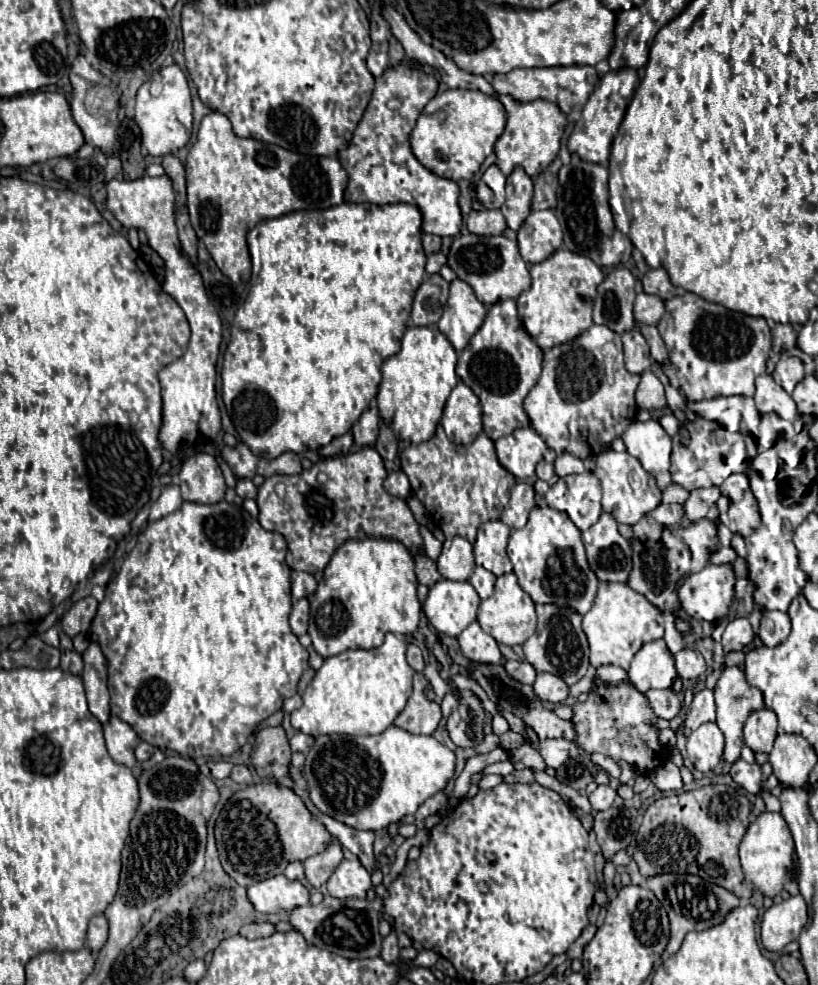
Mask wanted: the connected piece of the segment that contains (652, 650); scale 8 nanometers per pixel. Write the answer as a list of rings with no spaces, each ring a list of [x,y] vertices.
[[[655,640],[647,642],[647,646],[641,646],[627,674],[639,692],[671,688],[677,678],[677,670],[665,640]]]

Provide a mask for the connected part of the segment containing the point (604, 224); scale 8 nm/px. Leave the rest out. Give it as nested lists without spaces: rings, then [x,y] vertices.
[[[575,160],[559,170],[559,190],[557,190],[557,218],[563,226],[563,242],[575,254],[587,254],[597,266],[611,268],[623,264],[631,258],[633,244],[621,236],[615,236],[613,214],[609,206],[609,170],[601,164]]]

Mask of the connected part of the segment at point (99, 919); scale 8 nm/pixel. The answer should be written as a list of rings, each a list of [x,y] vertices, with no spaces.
[[[95,916],[95,918],[91,918],[91,922],[89,922],[87,948],[91,950],[93,956],[97,956],[105,942],[107,942],[107,918],[105,918],[105,916]]]

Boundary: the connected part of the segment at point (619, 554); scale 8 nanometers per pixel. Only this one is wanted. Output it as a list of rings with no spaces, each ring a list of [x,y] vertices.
[[[603,512],[597,524],[583,532],[583,544],[589,566],[601,582],[627,582],[631,572],[631,548],[619,534],[611,514]]]

